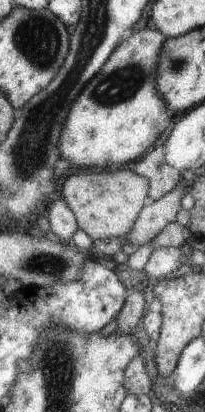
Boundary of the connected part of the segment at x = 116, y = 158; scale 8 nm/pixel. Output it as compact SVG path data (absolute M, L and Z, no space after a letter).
M145 28L132 35L129 41L122 43L114 51L103 70L87 84L83 93L75 100L74 107L71 108L61 138L64 159L68 159L79 169L90 166L110 169L121 164L130 164L132 160L142 158L146 152L154 148L154 144L160 140L160 134L163 132L160 130L162 128L160 122L172 116L169 104L160 94L157 85L160 53L169 38L159 28L155 30Z

